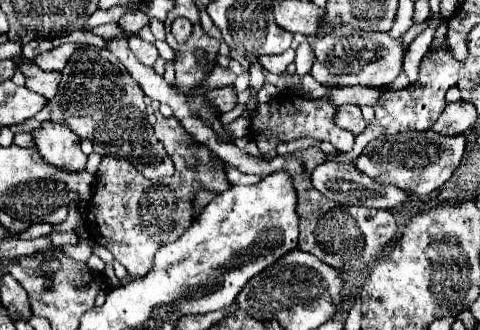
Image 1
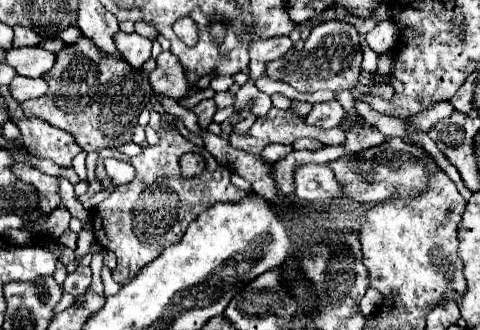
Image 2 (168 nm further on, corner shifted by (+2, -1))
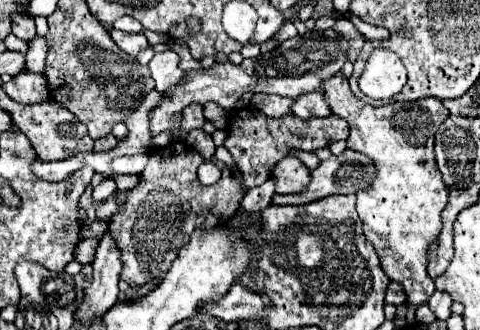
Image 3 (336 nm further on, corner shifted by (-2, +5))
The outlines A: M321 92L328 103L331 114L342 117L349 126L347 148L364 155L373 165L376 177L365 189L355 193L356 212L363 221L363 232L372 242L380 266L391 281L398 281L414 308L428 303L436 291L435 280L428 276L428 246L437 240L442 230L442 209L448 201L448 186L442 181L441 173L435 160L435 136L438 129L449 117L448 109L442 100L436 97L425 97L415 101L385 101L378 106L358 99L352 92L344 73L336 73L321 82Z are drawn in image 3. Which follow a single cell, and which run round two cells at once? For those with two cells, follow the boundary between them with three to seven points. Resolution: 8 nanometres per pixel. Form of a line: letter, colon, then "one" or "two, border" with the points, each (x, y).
A: one

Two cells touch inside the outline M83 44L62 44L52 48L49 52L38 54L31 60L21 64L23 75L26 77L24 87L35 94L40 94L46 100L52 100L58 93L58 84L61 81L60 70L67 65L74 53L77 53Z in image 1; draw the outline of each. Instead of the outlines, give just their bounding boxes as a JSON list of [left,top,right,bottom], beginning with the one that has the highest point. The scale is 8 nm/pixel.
[[31,44,83,71],[21,60,61,100]]

